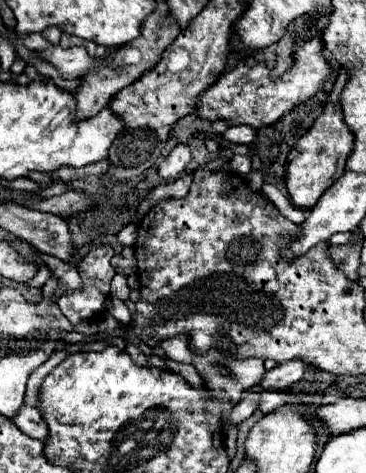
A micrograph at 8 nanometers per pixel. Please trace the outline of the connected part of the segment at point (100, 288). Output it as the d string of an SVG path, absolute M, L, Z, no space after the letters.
M92 244L92 250L88 250L88 254L80 260L78 274L82 278L82 288L78 290L68 290L58 298L58 306L62 310L62 314L70 320L72 326L78 326L82 320L88 318L98 318L100 314L104 314L106 310L106 300L110 298L110 282L114 278L114 268L110 266L110 258L114 256L114 248L108 244Z

